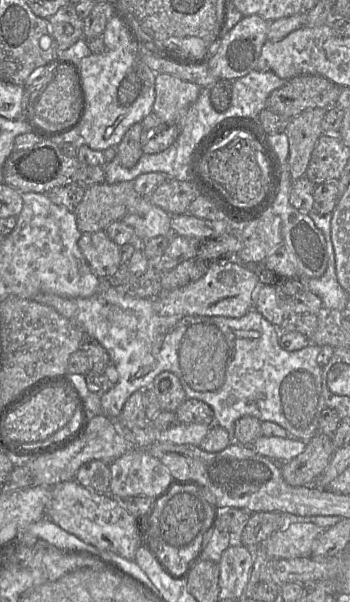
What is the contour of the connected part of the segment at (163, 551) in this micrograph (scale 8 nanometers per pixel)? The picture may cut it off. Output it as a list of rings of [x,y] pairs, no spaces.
[[[199,485],[174,486],[166,496],[154,502],[148,530],[144,535],[144,545],[171,576],[184,577],[193,562],[199,558],[205,534],[213,527],[216,510],[218,508],[214,497]]]

